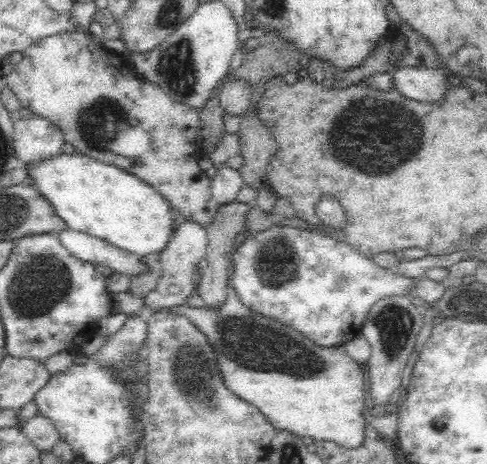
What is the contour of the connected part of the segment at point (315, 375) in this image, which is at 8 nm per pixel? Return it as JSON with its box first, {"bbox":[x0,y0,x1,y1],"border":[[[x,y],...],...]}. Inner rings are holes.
{"bbox":[139,285,372,448],"border":[[[231,285],[227,291],[227,300],[218,311],[206,310],[206,307],[200,304],[153,307],[144,303],[139,309],[139,313],[145,316],[158,312],[184,315],[198,329],[202,329],[217,353],[228,387],[244,401],[256,403],[274,424],[276,430],[281,427],[314,440],[335,441],[348,448],[357,448],[364,443],[369,426],[364,413],[366,411],[372,413],[372,408],[366,405],[366,385],[364,385],[366,364],[352,359],[343,346],[331,348],[317,346],[288,326],[254,315],[254,312],[240,301]]]}

